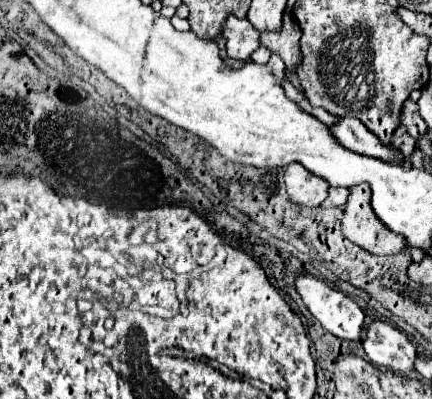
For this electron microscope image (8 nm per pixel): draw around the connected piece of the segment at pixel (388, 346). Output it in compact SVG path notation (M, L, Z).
M372 321L366 327L366 339L362 341L368 359L374 365L390 367L396 373L408 375L414 371L416 347L396 327L386 321Z

